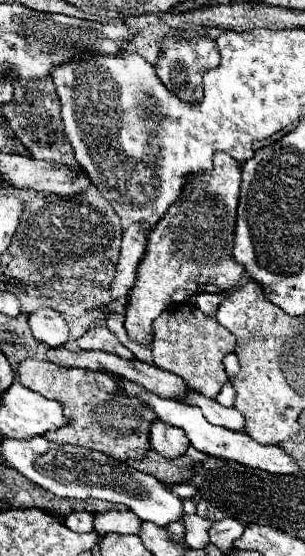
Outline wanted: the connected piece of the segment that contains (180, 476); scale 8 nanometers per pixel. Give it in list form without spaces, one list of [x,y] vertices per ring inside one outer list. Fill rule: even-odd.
[[[192,447],[182,457],[176,457],[176,459],[162,457],[160,453],[150,449],[144,459],[140,459],[140,461],[126,461],[126,463],[130,467],[138,469],[138,471],[144,471],[148,475],[158,477],[158,481],[162,481],[164,485],[172,485],[172,483],[188,481],[190,475],[192,475],[194,463],[202,461],[202,459],[204,459],[202,453],[192,449]]]

